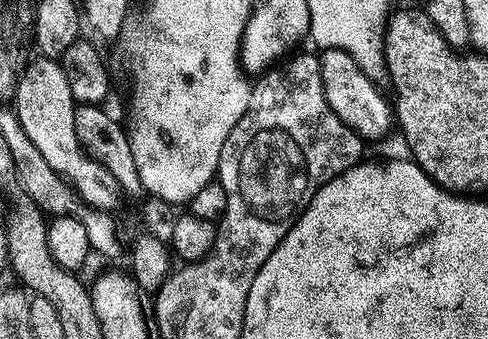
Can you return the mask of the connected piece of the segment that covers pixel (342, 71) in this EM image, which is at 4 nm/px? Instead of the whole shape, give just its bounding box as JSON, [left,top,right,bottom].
[319,50,394,140]

